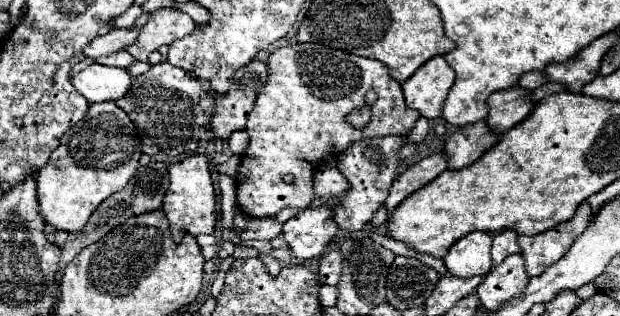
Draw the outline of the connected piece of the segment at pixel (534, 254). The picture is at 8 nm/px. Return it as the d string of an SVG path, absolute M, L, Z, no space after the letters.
M582 202L572 220L566 220L564 224L536 236L518 236L526 272L530 276L538 276L540 272L544 272L544 268L550 268L556 260L560 260L560 256L564 256L564 252L568 252L568 248L572 246L572 240L576 240L576 236L584 232L590 216L590 204Z

